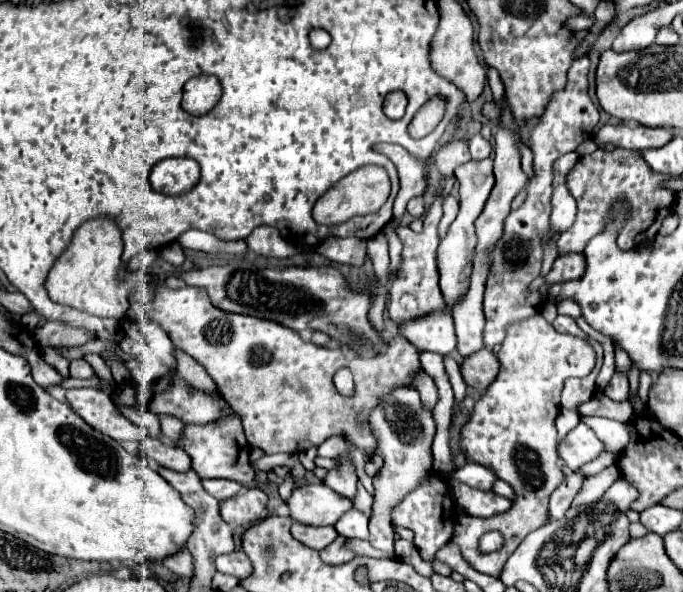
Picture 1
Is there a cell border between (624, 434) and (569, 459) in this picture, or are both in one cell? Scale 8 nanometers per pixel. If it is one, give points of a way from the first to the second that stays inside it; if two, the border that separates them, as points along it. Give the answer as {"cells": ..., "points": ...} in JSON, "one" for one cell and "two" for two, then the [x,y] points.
{"cells":"two","points":[[581,422],[587,423],[594,430],[594,433],[596,433],[596,435],[604,442],[604,451]]}

